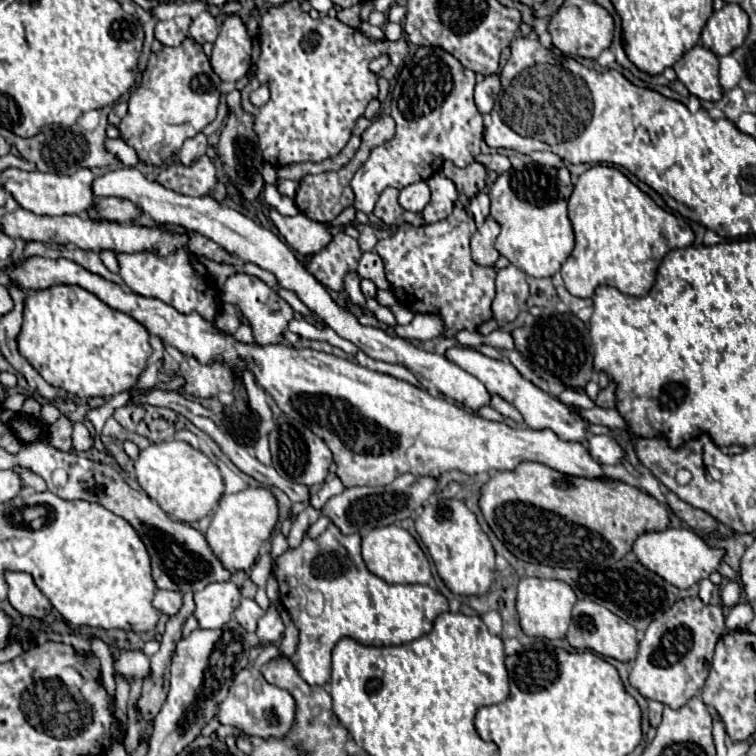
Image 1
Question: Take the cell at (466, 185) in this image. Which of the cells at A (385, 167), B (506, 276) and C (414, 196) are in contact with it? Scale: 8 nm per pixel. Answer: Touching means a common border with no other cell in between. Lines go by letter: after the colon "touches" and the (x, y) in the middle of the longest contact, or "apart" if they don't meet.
A: touches (453, 163)
B: apart
C: apart

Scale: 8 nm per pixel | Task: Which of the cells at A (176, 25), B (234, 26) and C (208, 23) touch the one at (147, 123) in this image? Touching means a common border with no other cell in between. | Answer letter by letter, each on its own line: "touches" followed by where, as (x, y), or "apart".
A: touches (176, 46)
B: touches (213, 70)
C: touches (195, 39)

